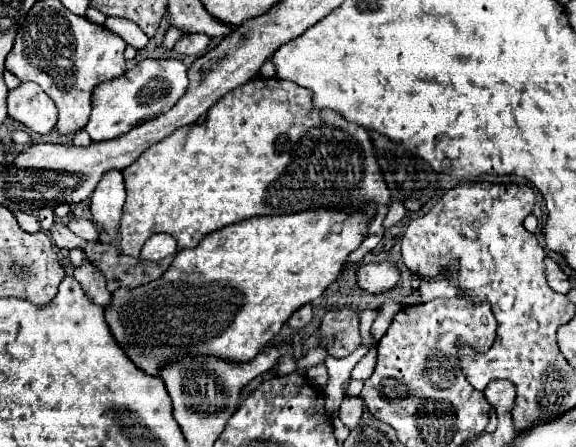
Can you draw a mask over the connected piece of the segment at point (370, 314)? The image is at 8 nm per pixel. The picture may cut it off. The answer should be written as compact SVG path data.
M365 309L365 311L361 311L361 337L363 337L363 343L369 345L369 347L373 347L371 345L373 339L369 335L369 329L371 329L373 321L377 319L377 313L379 313L379 309Z

